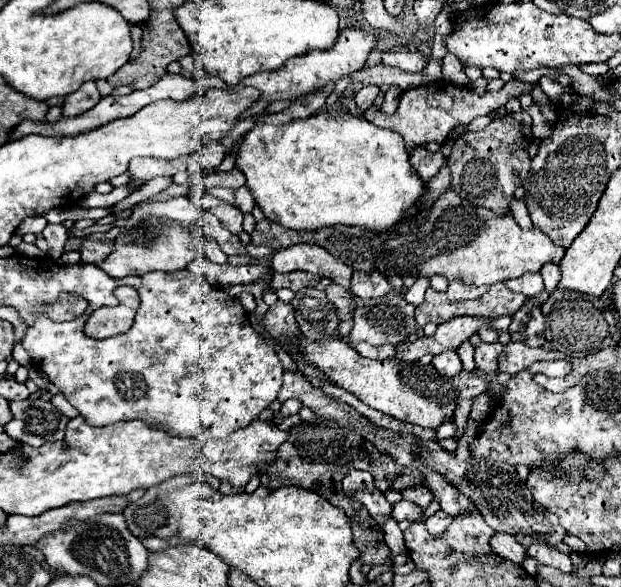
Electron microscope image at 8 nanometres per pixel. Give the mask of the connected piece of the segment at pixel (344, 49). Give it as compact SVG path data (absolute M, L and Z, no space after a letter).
M343 28L337 44L327 50L313 50L305 56L295 56L287 60L279 70L273 72L261 72L245 78L241 86L253 86L261 92L261 100L265 102L277 102L277 100L291 100L309 92L315 92L317 88L325 86L327 82L337 82L343 76L353 74L355 70L361 70L367 64L367 58L371 50L381 42L381 34L365 28Z

